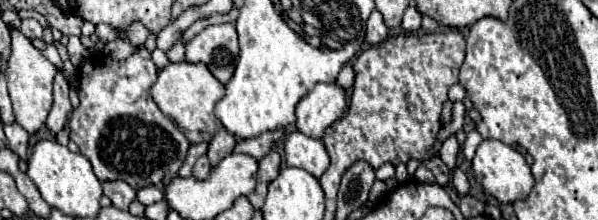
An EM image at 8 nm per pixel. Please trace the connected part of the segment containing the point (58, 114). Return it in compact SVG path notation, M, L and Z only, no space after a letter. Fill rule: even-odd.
M58 71L56 77L54 77L54 105L52 105L52 111L46 119L46 125L52 133L58 133L66 119L68 119L68 113L70 113L70 101L68 101L68 81L64 79L64 75Z

